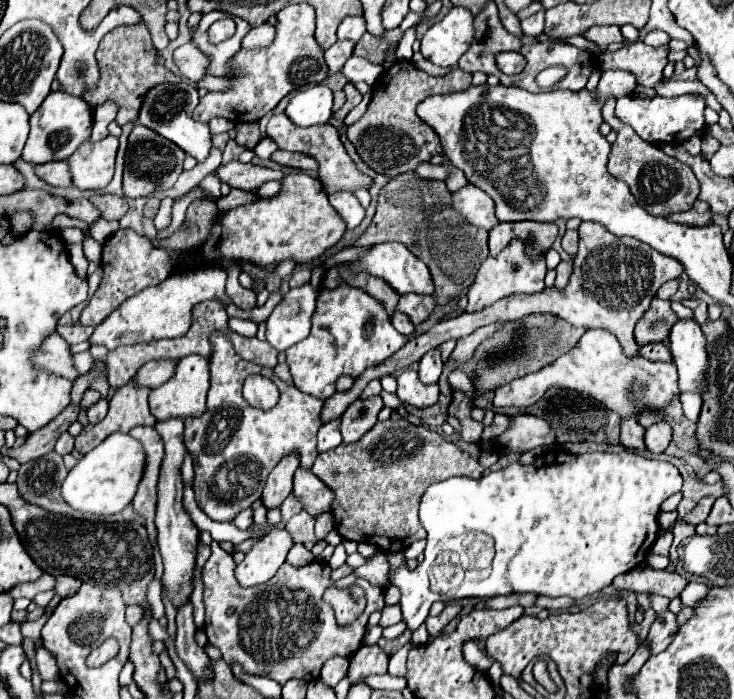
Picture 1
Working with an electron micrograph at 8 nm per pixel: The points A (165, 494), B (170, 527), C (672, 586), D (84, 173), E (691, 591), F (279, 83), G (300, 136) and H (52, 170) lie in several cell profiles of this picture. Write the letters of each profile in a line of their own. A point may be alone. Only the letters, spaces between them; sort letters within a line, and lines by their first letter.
A B
C
D
E
F
G
H

